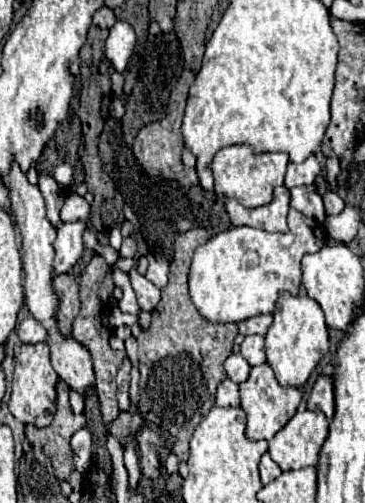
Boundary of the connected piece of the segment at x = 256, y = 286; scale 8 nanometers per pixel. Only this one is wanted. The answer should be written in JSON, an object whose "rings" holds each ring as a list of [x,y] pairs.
{"rings":[[[289,208],[289,232],[265,232],[251,226],[229,228],[201,244],[189,272],[189,294],[199,314],[209,322],[241,322],[257,314],[271,314],[281,290],[297,294],[301,284],[301,258],[317,252],[325,234],[313,218]]]}

